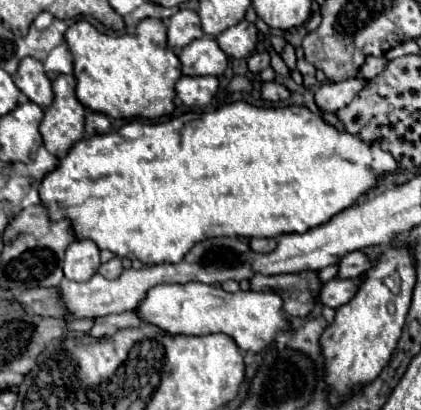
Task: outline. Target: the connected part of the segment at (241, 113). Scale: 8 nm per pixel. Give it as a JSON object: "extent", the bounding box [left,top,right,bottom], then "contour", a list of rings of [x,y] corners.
{"extent":[39,101,399,265],"contour":[[[243,101],[237,103],[224,104],[217,108],[217,111],[206,113],[183,113],[179,117],[159,121],[159,123],[141,123],[141,121],[131,121],[125,123],[121,129],[111,131],[107,135],[95,135],[95,137],[85,137],[77,145],[71,147],[65,159],[59,161],[59,167],[51,171],[39,185],[39,195],[41,203],[49,209],[49,215],[53,221],[59,221],[63,217],[73,221],[73,233],[77,239],[91,239],[97,243],[97,247],[103,251],[111,251],[117,257],[129,257],[129,259],[141,259],[147,265],[155,263],[179,263],[183,257],[191,251],[191,247],[199,241],[205,241],[207,237],[277,237],[283,233],[305,233],[317,225],[327,223],[331,217],[337,213],[345,211],[347,207],[355,205],[359,199],[367,197],[379,177],[387,173],[395,173],[399,169],[399,161],[387,151],[381,149],[379,141],[367,143],[361,141],[359,137],[339,131],[333,125],[325,123],[319,113],[309,111],[307,107],[256,107]]]}

